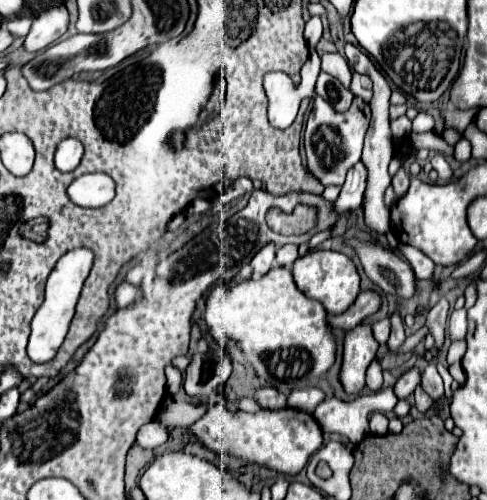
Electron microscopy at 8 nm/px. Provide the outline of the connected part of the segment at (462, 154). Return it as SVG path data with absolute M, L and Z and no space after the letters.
M459 139L455 143L455 159L457 161L465 161L471 157L471 143L467 139Z

